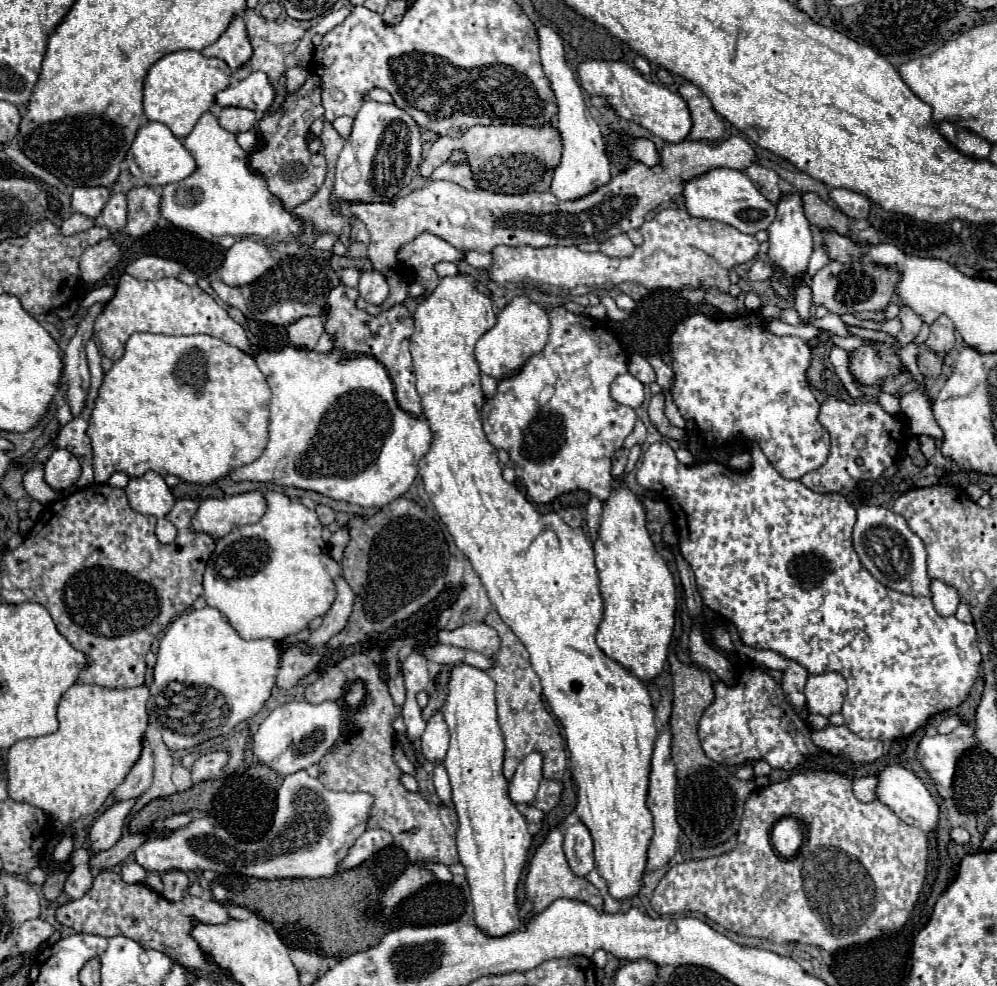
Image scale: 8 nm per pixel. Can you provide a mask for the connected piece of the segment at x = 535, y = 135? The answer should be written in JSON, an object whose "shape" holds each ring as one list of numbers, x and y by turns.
{"shape":[[476,125,468,129,462,137,440,137,432,143,426,159,422,161,418,175,428,179,436,167,448,161,452,151,464,151,468,165,472,169,474,181,480,189,490,193,528,193,528,191,546,191,550,187,552,173,560,161,562,145,560,135,552,125,528,127,528,125,496,125,482,127]]}

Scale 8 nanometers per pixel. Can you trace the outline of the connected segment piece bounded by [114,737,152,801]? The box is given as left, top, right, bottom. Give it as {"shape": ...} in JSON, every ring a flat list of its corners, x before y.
{"shape":[[142,739,142,753,138,757,138,761,134,763,134,767,130,769,130,773,126,775,124,783,118,785,114,789,114,797,118,801,124,799,134,799,138,795,142,795,152,783,152,749,148,739]]}

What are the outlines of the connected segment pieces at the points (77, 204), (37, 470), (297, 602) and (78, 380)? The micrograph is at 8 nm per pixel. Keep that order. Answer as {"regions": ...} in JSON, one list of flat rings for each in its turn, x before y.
{"regions":[[[76,187,72,193,72,209,76,213,96,219,102,207,106,205,108,197,110,197,108,187]],[[34,463,34,465,24,473,24,481,22,481,22,483,24,483,26,493,28,493,32,499,36,499,38,503,42,503,42,505,52,503,52,501,58,497,58,493,52,491,52,489,44,483,42,463]],[[266,491,266,501,268,501,268,511,266,511,266,515,262,517,260,523,238,527,238,529,230,531,228,535,224,535,224,537,220,537,220,539,216,541,216,549,214,549,214,553,212,553,210,561,208,561,208,565,206,565,206,571,204,571,204,599,206,599,206,603,208,603,210,607,218,609,218,611,228,619,228,623,236,629,236,633,238,633,242,639,264,639,264,637,270,637,270,639,274,639,274,641,282,641,282,639,286,639,288,635,294,635,294,633,306,629,308,623,310,623,314,617,324,615,324,613,330,609,330,605,332,605,332,601,334,601,334,583,332,583,332,581,334,581,334,577,338,577,338,575,342,573,342,567,330,557,330,553,326,553,328,547,326,547,326,543,324,543,322,537,320,537,322,523,318,521,316,511,310,511,310,509,306,509,306,507,300,505,300,503,292,503,286,495,276,493,276,491]],[[96,303,94,307,88,309,88,313,80,319,78,331,68,343,66,355,64,355,64,371,68,377,68,403,72,409,72,415,80,415,84,407,84,399,90,387,90,371,88,371,88,361,86,361,86,343,92,337,92,323,96,315,102,311,104,305]]]}

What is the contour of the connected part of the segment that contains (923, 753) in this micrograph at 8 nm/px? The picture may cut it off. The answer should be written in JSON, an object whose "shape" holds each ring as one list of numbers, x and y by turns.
{"shape":[[960,725,948,735,934,735,934,737,922,737,918,745,920,763,930,773,930,777,942,785,950,787,956,761,962,757,962,753,970,747,978,745,974,731,968,725]]}

